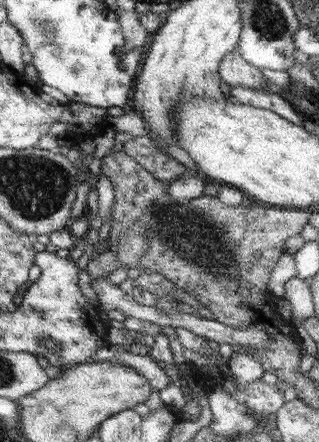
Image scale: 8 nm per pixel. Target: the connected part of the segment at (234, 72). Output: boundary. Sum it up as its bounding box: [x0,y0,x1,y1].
[220,48,267,91]

